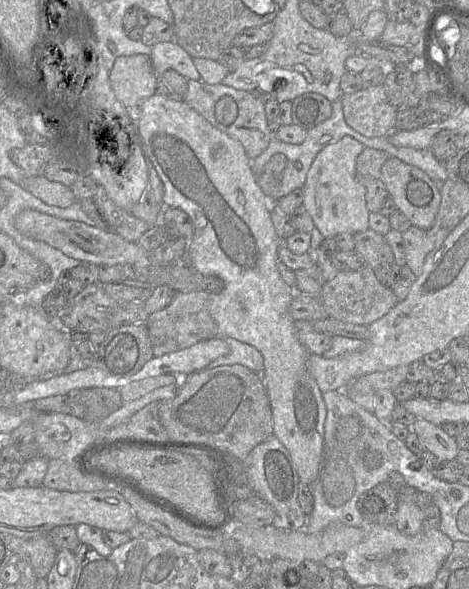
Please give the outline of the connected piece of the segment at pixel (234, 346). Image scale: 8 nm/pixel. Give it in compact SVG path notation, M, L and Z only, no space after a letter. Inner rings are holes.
M224 337L224 340L229 347L228 354L213 360L206 369L212 369L221 365L241 364L261 374L263 379L263 357L259 350L234 338Z

